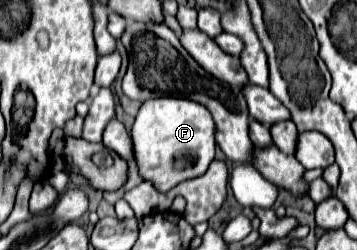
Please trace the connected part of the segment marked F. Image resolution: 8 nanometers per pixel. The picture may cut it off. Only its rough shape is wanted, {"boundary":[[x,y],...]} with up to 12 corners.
{"boundary":[[146,100],[130,130],[144,180],[166,192],[214,160],[208,108]]}

